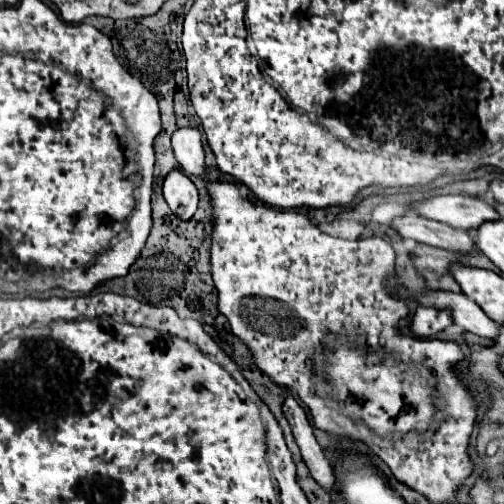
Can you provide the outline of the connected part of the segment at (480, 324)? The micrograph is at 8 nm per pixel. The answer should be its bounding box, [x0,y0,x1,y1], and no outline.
[419,292,499,340]

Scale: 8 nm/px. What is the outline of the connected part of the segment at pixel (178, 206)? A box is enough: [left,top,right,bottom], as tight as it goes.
[163,170,197,220]

